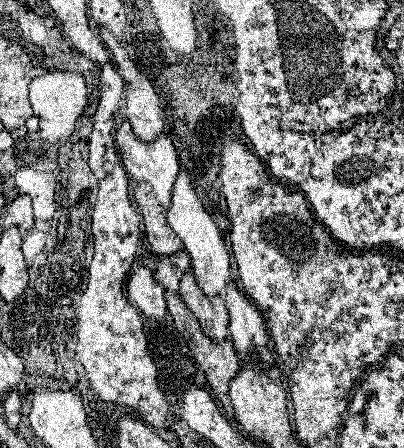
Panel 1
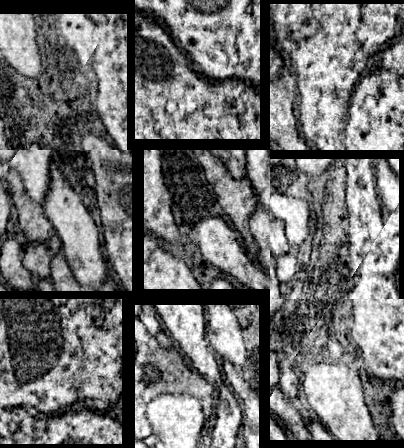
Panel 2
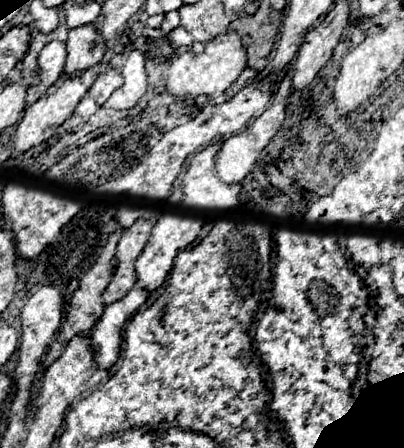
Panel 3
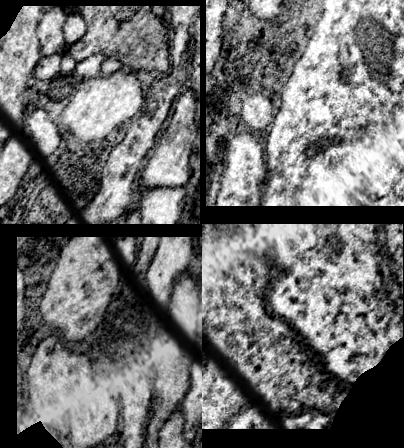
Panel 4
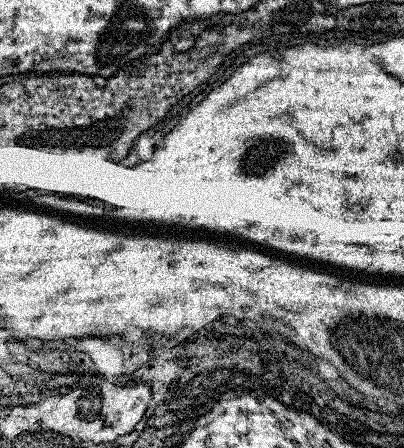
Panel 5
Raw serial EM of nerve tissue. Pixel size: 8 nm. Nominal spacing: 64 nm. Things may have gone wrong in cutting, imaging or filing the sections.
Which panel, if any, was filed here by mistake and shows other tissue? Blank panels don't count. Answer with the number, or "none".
5

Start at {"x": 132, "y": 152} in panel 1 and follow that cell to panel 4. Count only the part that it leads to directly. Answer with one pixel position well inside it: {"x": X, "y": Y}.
{"x": 161, "y": 212}

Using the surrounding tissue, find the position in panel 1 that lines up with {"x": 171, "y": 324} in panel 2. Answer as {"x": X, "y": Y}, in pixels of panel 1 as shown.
{"x": 55, "y": 5}

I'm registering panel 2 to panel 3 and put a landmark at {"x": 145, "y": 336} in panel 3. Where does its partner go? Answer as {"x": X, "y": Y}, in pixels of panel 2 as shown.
{"x": 283, "y": 36}

